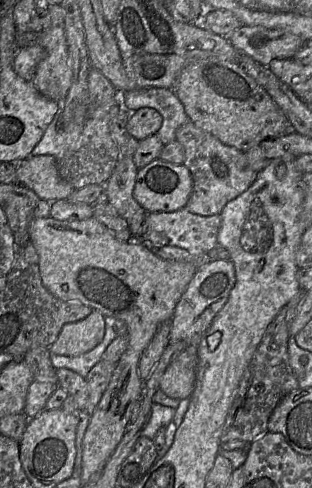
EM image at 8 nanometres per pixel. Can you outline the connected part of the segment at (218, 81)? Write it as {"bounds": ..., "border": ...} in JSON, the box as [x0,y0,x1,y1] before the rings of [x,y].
{"bounds":[172,57,295,152],"border":[[[216,57],[192,62],[182,69],[172,90],[183,104],[190,121],[222,143],[243,152],[267,138],[295,132],[267,91],[235,62]]]}

